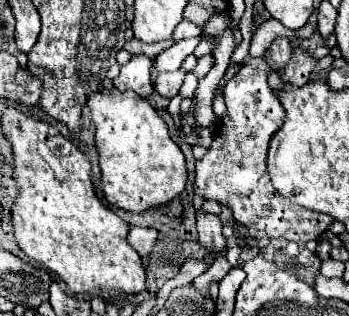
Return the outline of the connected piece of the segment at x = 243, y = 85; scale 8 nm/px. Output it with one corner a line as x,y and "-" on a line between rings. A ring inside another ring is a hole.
247,56
243,68
227,82
223,92
227,116
221,120
211,148
207,150
203,160
197,162
195,194
199,194
203,200
217,200
221,206
227,206
233,220
237,224
243,224
249,232
261,230
269,238
287,238
289,242
297,242
299,254
295,258
295,276
309,284
309,270
317,270
321,260
305,258
305,244
309,240
319,240
319,236
329,228
333,218
327,214
305,212
301,208
289,206
289,202
271,184
271,178
267,174
267,150
273,134
285,122
285,110
277,94
267,84
267,76
271,72
273,68
263,56

